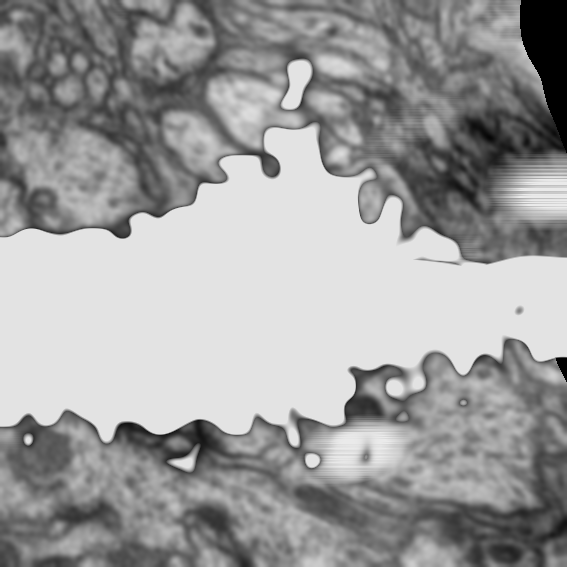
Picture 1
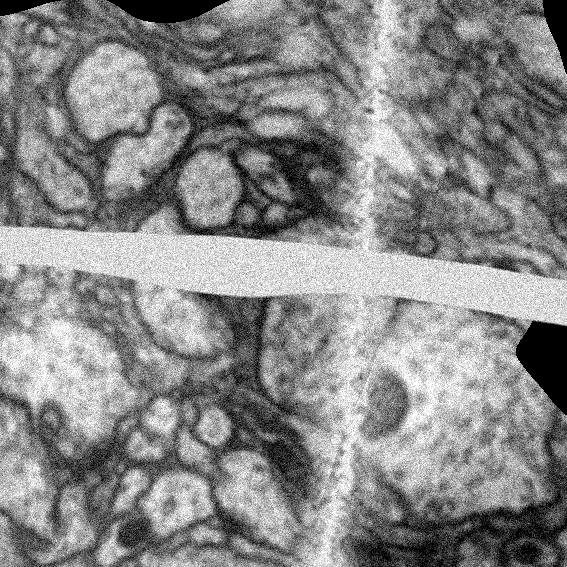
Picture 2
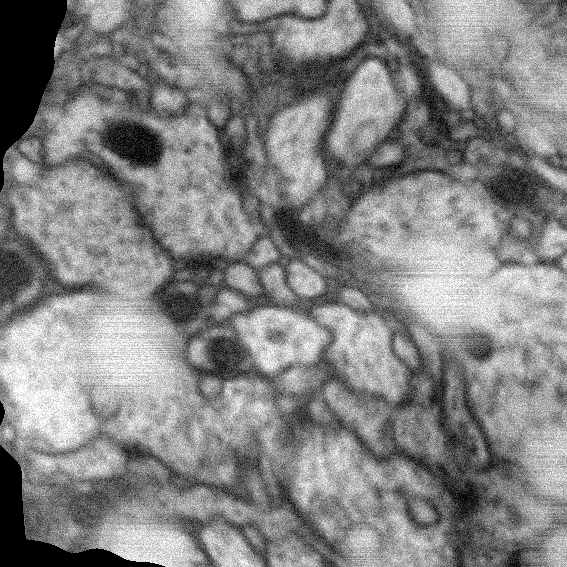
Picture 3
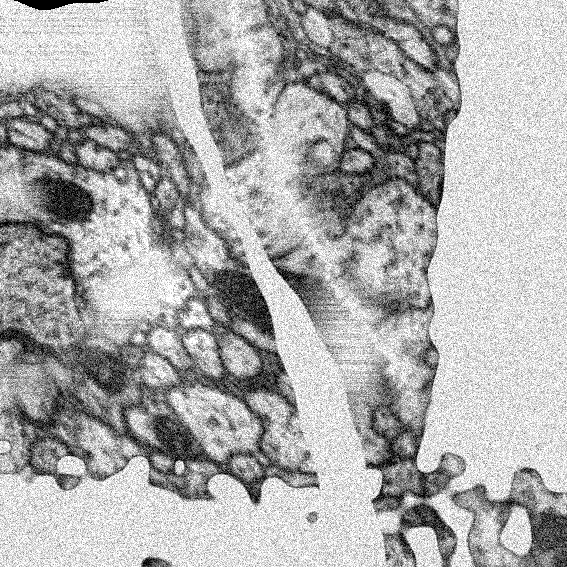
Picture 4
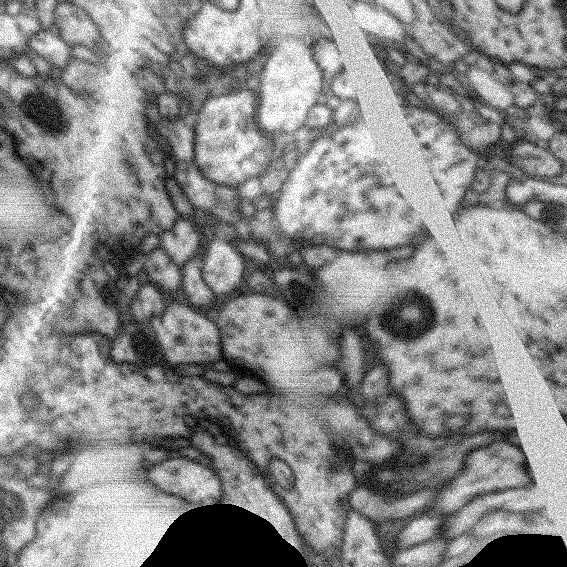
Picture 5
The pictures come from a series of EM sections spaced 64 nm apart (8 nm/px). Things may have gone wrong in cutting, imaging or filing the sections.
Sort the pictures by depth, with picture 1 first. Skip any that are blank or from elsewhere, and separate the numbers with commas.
1, 2, 5, 3, 4

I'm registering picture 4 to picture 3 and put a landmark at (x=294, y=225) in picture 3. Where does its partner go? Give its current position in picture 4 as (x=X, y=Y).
(x=240, y=288)

